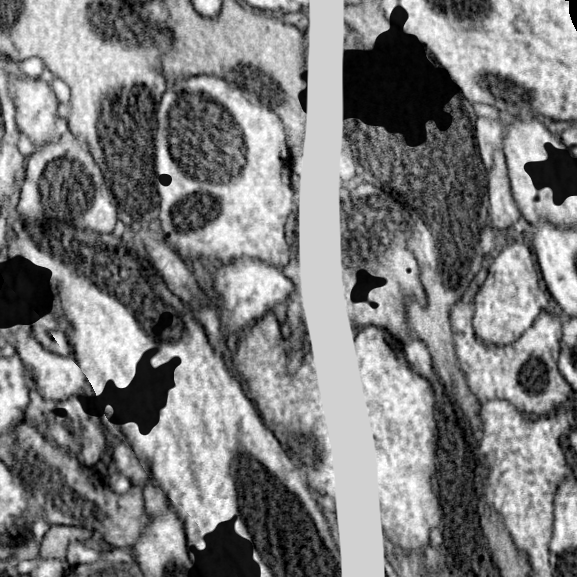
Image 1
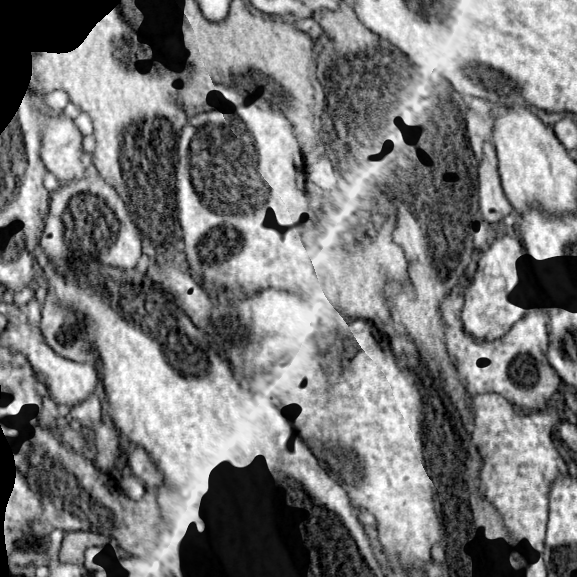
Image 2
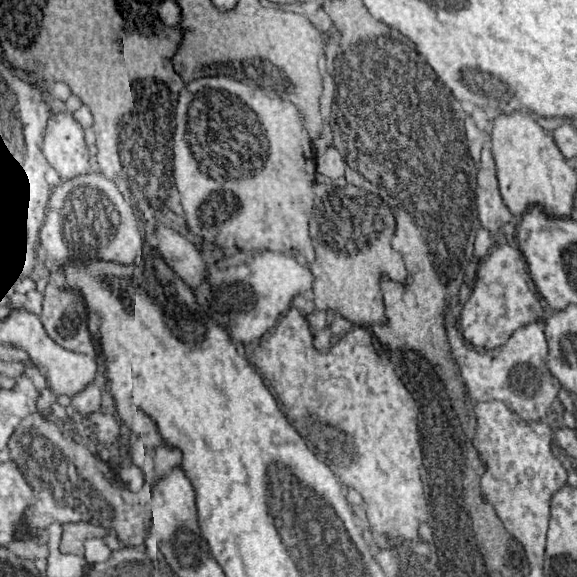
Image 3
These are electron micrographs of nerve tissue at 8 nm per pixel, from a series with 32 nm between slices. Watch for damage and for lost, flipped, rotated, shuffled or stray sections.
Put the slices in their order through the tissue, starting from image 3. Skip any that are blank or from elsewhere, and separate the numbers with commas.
3, 2, 1

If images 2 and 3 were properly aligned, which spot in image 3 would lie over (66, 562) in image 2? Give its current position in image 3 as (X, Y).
(66, 554)

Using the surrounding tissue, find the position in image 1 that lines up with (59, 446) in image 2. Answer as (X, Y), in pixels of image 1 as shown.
(43, 440)

